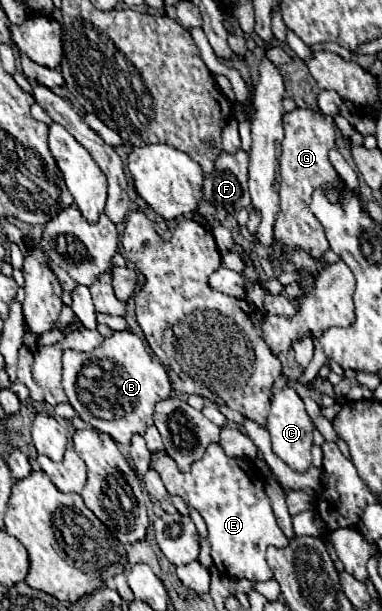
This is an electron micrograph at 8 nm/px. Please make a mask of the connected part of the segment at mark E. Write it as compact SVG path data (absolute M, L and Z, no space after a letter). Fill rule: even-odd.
M211 443L207 447L203 459L199 459L197 463L193 463L193 467L189 467L189 471L181 471L177 467L175 459L171 459L165 451L155 451L153 453L153 457L151 457L151 469L155 469L159 473L159 477L163 479L169 495L179 495L189 507L193 507L195 511L199 511L199 515L205 519L207 529L209 529L211 557L213 557L215 567L223 575L229 575L233 579L247 579L251 583L273 579L273 571L269 571L269 565L267 565L267 559L265 559L265 551L267 551L269 545L287 547L289 539L283 535L283 531L277 525L277 519L273 515L269 497L265 493L265 477L255 467L253 461L227 457L225 451L223 451L223 447L219 443Z

